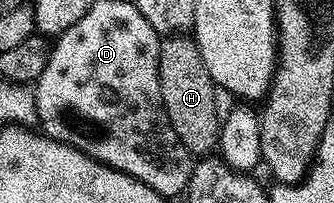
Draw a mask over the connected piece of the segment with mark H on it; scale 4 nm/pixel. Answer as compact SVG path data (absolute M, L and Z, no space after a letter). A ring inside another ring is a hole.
M169 36L162 41L159 84L171 128L175 128L175 136L179 136L190 155L212 155L217 150L223 115L215 104L215 90L218 87L211 80L211 72L207 72L207 64L203 64L203 56L192 37Z

